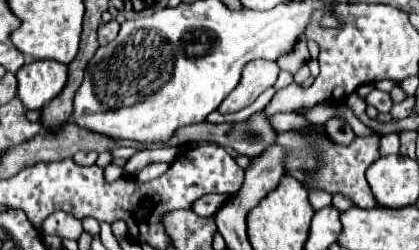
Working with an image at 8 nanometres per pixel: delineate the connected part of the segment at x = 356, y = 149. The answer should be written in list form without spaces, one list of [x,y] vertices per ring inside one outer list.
[[[305,125],[301,127],[297,133],[305,135],[305,143],[315,147],[315,155],[319,165],[311,167],[311,169],[303,169],[307,173],[307,189],[309,191],[327,191],[329,195],[345,195],[347,199],[351,199],[357,207],[363,209],[371,209],[377,205],[377,199],[365,179],[365,169],[379,157],[379,141],[381,141],[381,133],[373,133],[373,135],[365,135],[365,137],[355,137],[349,145],[337,145],[329,139],[327,131],[321,125]]]

